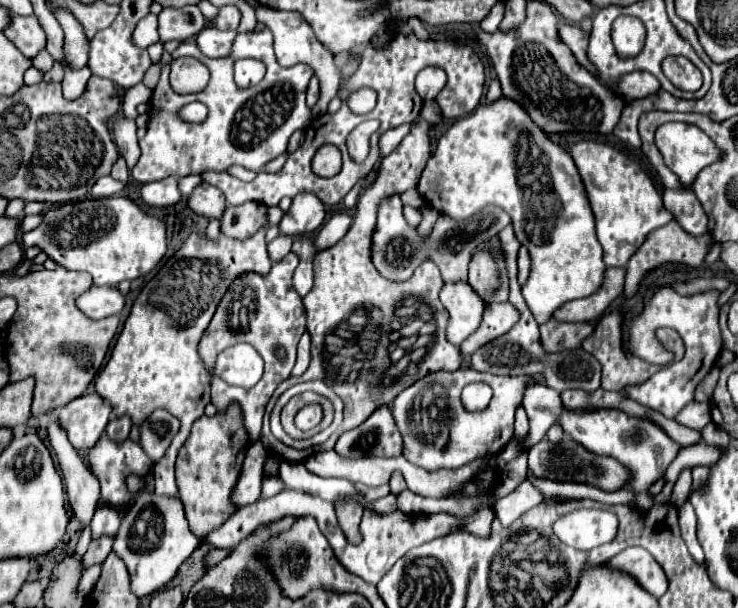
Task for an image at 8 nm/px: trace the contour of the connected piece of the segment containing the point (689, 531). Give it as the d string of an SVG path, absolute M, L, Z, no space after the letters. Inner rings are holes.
M685 501L681 507L679 507L679 525L681 525L681 537L691 553L691 557L703 565L703 551L701 551L701 545L697 541L697 535L695 535L695 525L697 525L697 517L693 513L693 507L689 505L689 501Z

